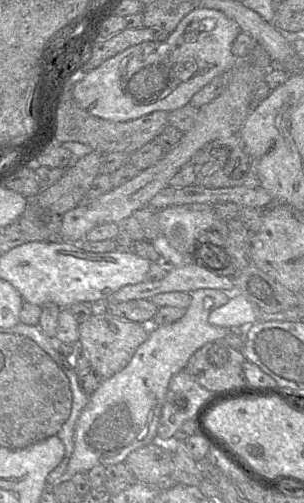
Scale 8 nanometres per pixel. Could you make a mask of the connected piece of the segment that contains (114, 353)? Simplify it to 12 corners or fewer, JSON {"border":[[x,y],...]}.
{"border":[[105,314],[79,324],[78,342],[102,379],[123,370],[147,325]]}

